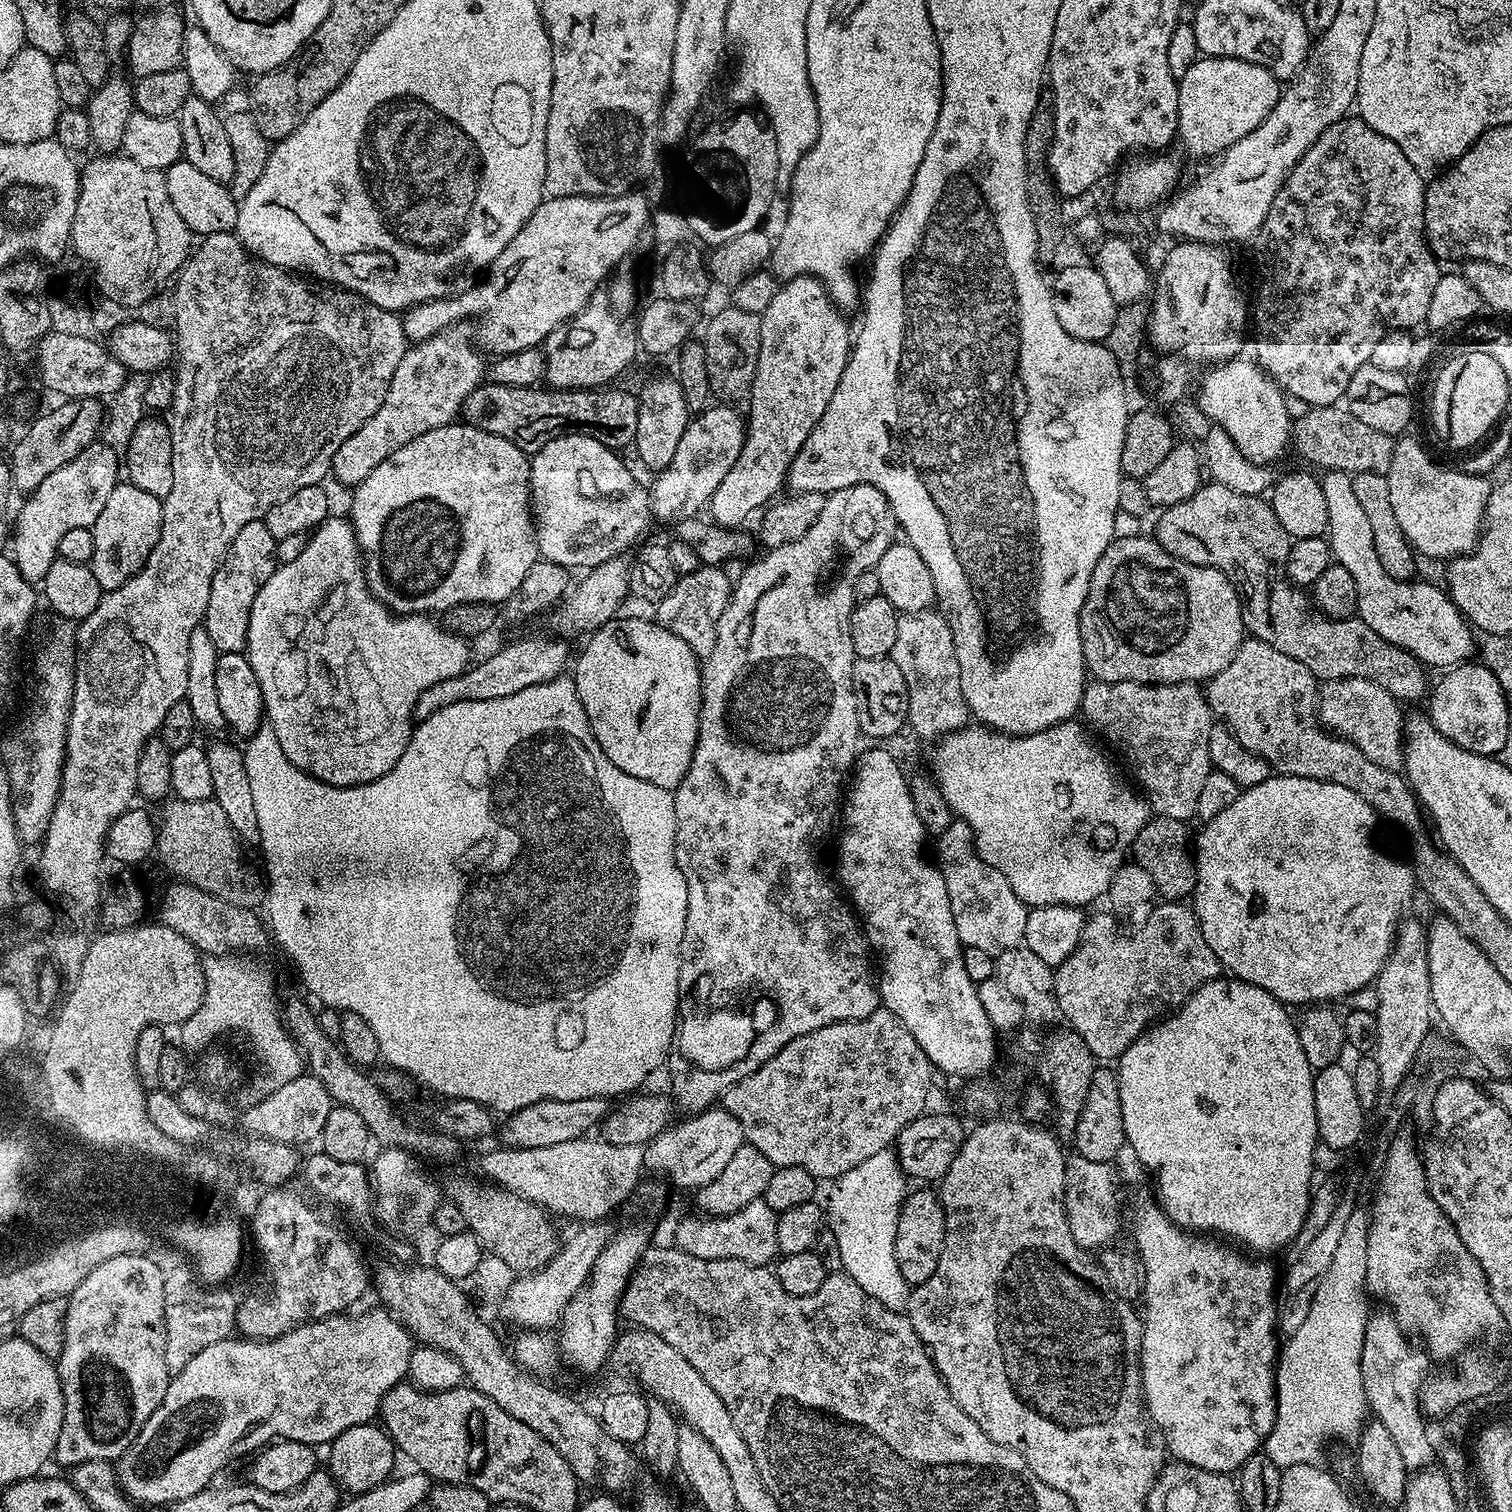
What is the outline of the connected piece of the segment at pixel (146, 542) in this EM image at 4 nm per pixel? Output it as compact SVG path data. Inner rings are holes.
M127 482L117 483L116 488L110 490L110 498L106 498L106 506L102 506L102 514L98 514L98 518L91 526L94 554L90 567L94 578L98 578L98 586L101 590L120 588L127 580L134 578L134 574L138 574L138 570L142 570L146 558L150 558L150 550L154 550L154 546L158 542L163 521L164 506L161 497L146 494L146 490L138 490L138 486Z

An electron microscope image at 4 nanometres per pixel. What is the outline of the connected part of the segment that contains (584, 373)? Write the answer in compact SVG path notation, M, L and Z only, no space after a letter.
M607 291L593 292L588 305L544 341L544 380L556 390L600 390L616 380L638 356L633 333L620 328L621 317L608 303Z

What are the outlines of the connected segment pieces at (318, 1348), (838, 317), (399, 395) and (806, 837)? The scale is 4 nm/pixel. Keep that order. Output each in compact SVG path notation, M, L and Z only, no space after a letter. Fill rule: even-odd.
M375 1306L369 1312L364 1312L361 1316L348 1316L352 1314L337 1314L326 1316L322 1320L310 1320L306 1324L300 1324L297 1328L291 1328L286 1334L282 1334L273 1340L249 1340L247 1338L229 1338L222 1342L214 1342L214 1346L206 1346L202 1354L194 1354L186 1366L177 1376L171 1377L168 1381L168 1389L154 1414L142 1426L142 1430L134 1438L134 1442L127 1450L120 1455L119 1460L115 1461L114 1467L116 1477L120 1480L120 1488L137 1505L140 1504L161 1504L167 1506L176 1504L182 1498L190 1498L198 1494L204 1488L213 1483L212 1480L235 1456L247 1457L257 1450L283 1438L311 1444L313 1446L331 1445L342 1430L350 1430L350 1426L362 1426L363 1424L373 1423L377 1419L382 1398L394 1387L401 1383L408 1376L408 1367L410 1366L410 1356L414 1349L414 1337L387 1308Z
M794 276L785 279L779 285L766 310L760 313L762 342L758 350L758 370L754 374L752 391L746 397L746 431L744 445L738 454L738 462L730 466L730 474L722 478L718 490L714 490L710 501L711 519L721 528L739 529L740 524L751 512L759 513L773 498L781 495L780 487L785 487L788 471L792 469L798 450L810 438L814 426L826 414L834 390L846 370L848 353L852 351L853 337L848 336L848 324L844 321L845 313L833 304L824 288L824 283L814 276Z
M453 326L409 347L402 362L398 362L398 370L394 370L394 378L380 409L358 431L350 434L338 454L334 454L333 477L337 476L349 486L358 485L378 462L386 462L394 450L406 446L406 442L414 442L414 438L430 430L453 423L461 415L468 395L486 380L485 357L470 336L468 341L467 334L469 336L469 329L467 332L464 326Z
M855 484L846 486L846 490L829 492L822 506L822 514L818 514L814 526L810 526L802 538L794 538L794 542L767 549L761 560L753 559L753 564L740 577L735 577L732 599L726 610L722 610L722 618L718 618L714 650L710 650L700 670L700 725L690 770L686 770L686 778L682 778L674 790L676 864L686 878L688 901L686 930L682 934L680 947L680 1006L672 1047L668 1049L666 1057L666 1069L672 1079L671 1099L677 1109L685 1108L685 1113L699 1114L713 1107L723 1097L725 1090L734 1086L734 1082L754 1074L758 1066L774 1058L774 1054L794 1042L794 1038L843 1020L861 1020L881 1007L874 964L868 961L870 945L866 933L845 893L838 887L833 873L832 876L828 873L824 851L828 848L828 839L831 836L833 839L838 824L838 805L842 800L840 783L844 775L846 780L853 771L862 741L856 691L852 685L854 662L858 659L850 638L852 609L857 603L854 582L858 582L858 574L875 569L882 554L886 554L897 536L896 516L886 494L878 490L878 486Z

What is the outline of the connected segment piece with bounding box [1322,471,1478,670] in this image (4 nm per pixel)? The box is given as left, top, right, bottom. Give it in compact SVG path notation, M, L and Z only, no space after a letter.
M1325 471L1322 483L1328 503L1326 539L1332 551L1333 561L1346 566L1346 570L1350 570L1350 575L1354 578L1354 584L1358 586L1358 602L1356 603L1358 619L1366 622L1366 626L1370 626L1370 630L1382 634L1382 638L1386 638L1386 642L1394 642L1394 646L1414 654L1429 669L1435 670L1440 667L1443 669L1444 660L1452 660L1448 662L1471 661L1478 648L1477 637L1474 635L1472 625L1456 609L1456 603L1447 591L1443 587L1435 588L1432 584L1416 584L1417 582L1412 580L1390 578L1390 574L1386 574L1386 570L1382 570L1382 562L1378 562L1378 550L1374 546L1374 534L1370 530L1370 522L1364 520L1366 514L1362 511L1358 497L1354 494L1352 476L1346 472Z

